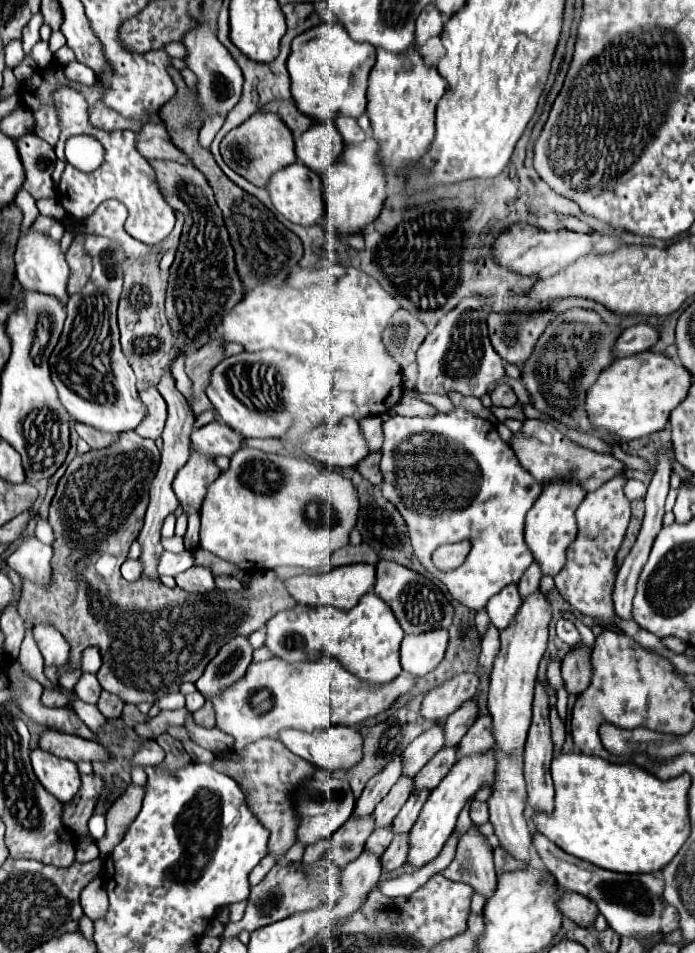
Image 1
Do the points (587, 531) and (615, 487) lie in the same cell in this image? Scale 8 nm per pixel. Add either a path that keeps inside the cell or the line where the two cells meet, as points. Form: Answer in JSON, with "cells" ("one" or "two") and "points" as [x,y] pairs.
{"cells":"one","points":[[599,494]]}

